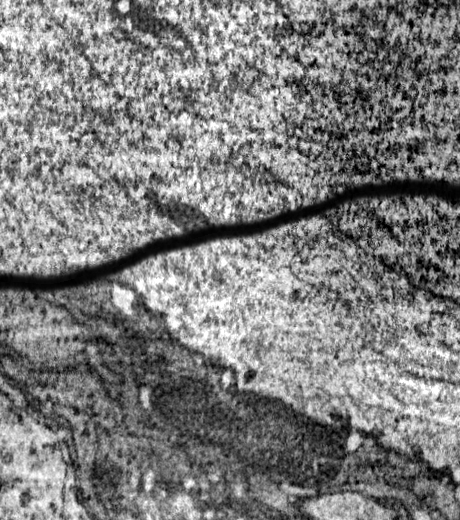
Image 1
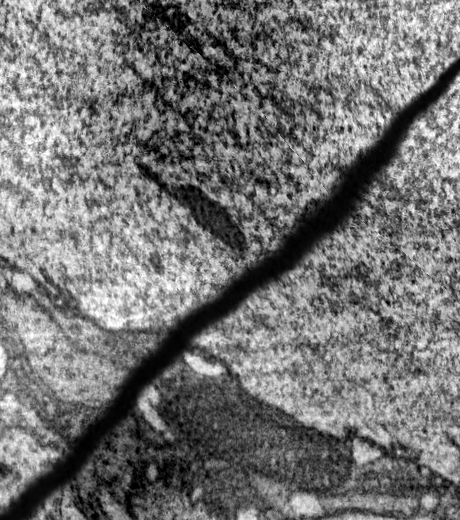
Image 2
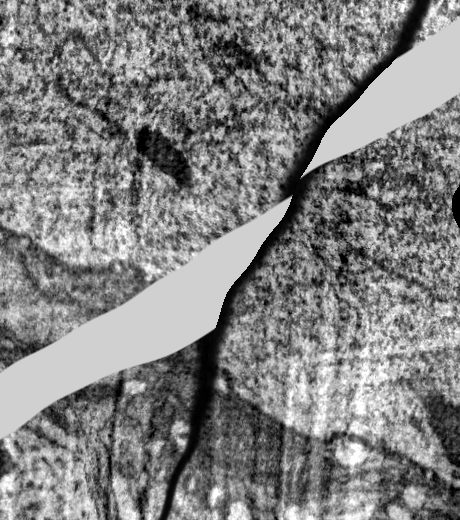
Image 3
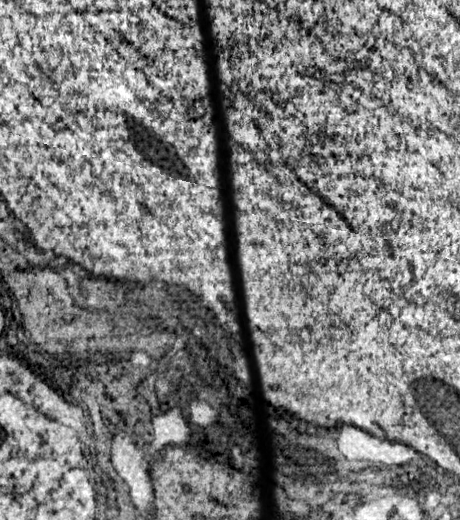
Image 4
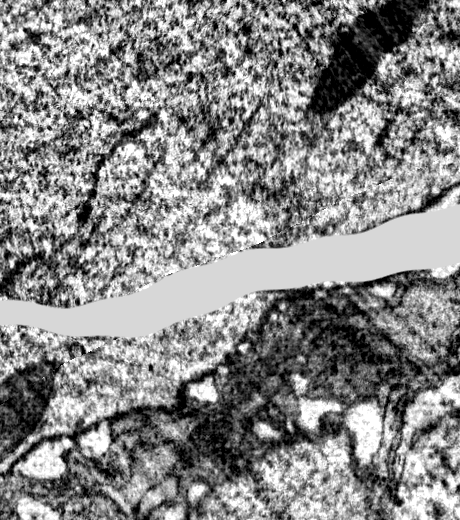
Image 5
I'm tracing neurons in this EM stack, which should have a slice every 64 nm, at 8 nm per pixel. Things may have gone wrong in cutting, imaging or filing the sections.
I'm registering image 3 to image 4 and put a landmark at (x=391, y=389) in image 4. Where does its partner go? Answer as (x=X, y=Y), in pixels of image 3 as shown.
(x=387, y=389)

